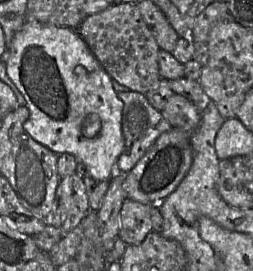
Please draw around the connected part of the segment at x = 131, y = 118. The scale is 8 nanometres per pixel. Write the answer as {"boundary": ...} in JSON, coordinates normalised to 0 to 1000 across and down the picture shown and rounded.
{"boundary":[[[530,336],[474,339],[462,351],[486,376],[490,550],[458,594],[455,635],[502,642],[625,506],[668,483],[676,465],[640,421],[589,384],[573,351]]]}

